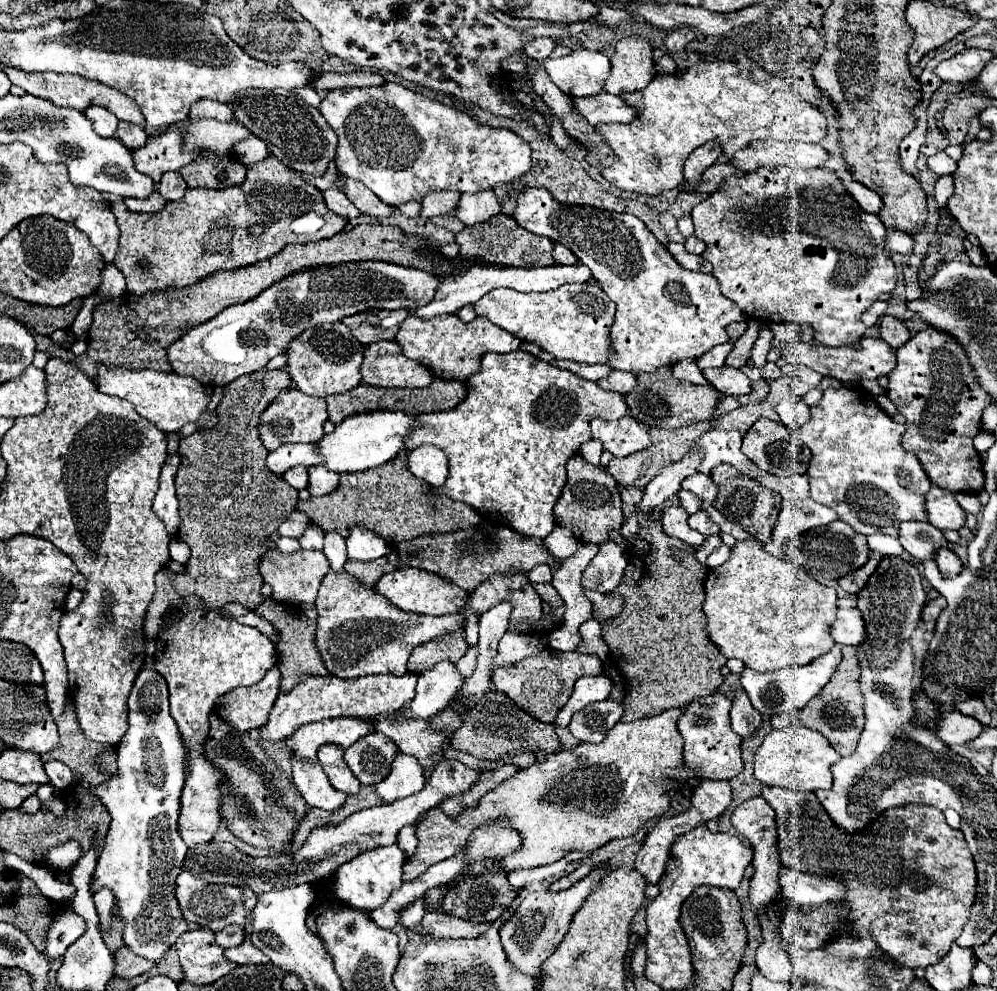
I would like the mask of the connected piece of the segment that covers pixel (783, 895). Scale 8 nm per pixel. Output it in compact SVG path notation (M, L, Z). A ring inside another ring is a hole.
M780 869L780 901L778 915L784 917L790 901L800 901L804 909L820 905L824 901L838 901L846 895L846 885L832 877L814 877L808 873L794 873L790 869Z

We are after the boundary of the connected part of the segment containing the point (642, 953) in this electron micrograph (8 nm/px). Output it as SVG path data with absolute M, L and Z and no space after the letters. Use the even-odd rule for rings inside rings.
M642 937L640 945L632 953L632 971L634 971L634 975L644 975L644 961L646 961L646 945L644 945L644 937Z

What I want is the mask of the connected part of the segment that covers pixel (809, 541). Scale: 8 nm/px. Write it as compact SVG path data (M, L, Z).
M834 521L826 527L806 531L794 541L794 551L800 551L804 555L804 559L800 561L800 567L804 567L812 577L828 579L828 581L836 581L846 573L852 573L854 569L862 567L870 557L866 537L850 529L850 525L846 525L844 521Z

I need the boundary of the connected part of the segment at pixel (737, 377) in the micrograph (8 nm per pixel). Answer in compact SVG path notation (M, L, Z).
M728 365L718 367L718 369L706 369L702 371L704 377L708 379L708 383L722 395L746 395L752 391L752 381L740 371L740 369L732 369Z

